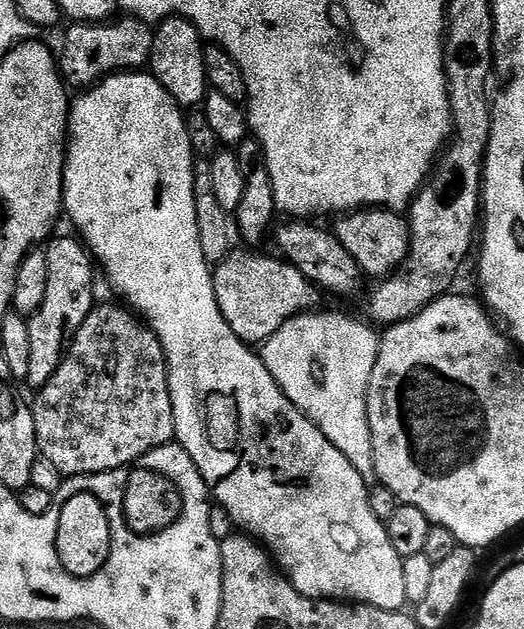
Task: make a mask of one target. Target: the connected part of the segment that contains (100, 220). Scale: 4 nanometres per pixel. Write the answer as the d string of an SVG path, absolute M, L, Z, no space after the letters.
M140 69L137 71L124 71L107 76L105 79L99 80L94 87L84 90L83 95L79 100L72 102L69 107L69 139L70 143L67 148L67 153L63 161L63 210L66 218L71 218L71 223L76 227L78 238L85 244L88 252L93 256L94 262L101 268L102 274L105 276L108 283L111 284L114 294L120 295L122 302L126 304L132 312L138 313L145 320L151 332L158 337L163 346L165 353L165 361L167 362L167 376L169 377L169 389L171 390L171 400L173 401L173 417L175 418L175 439L179 446L184 447L189 453L189 457L197 465L197 469L201 473L201 477L205 481L210 498L236 523L236 528L242 529L248 536L254 537L266 550L269 552L272 560L281 568L287 580L296 587L302 595L310 599L329 599L332 601L346 601L348 603L363 603L366 607L376 607L377 609L385 609L386 611L403 611L408 606L407 598L405 597L405 579L403 577L403 560L400 559L397 549L393 549L393 541L389 541L389 533L387 532L387 524L377 521L377 517L373 517L373 509L369 505L369 484L361 477L361 473L357 473L357 469L353 465L349 465L349 457L345 457L345 453L341 453L341 449L337 449L337 445L333 445L325 437L325 433L321 433L321 429L317 429L314 421L307 418L302 411L298 411L295 406L285 397L283 390L277 385L277 381L269 373L269 369L265 369L262 358L258 354L255 355L248 344L243 343L237 337L237 333L233 333L233 329L229 329L229 325L225 321L225 317L221 317L221 309L217 305L217 297L213 293L213 274L212 264L205 261L205 253L201 253L201 237L197 237L197 205L195 204L195 164L196 156L189 145L189 133L185 129L185 115L179 104L173 101L173 97L169 97L166 89L155 80L155 76L148 73L146 70Z

